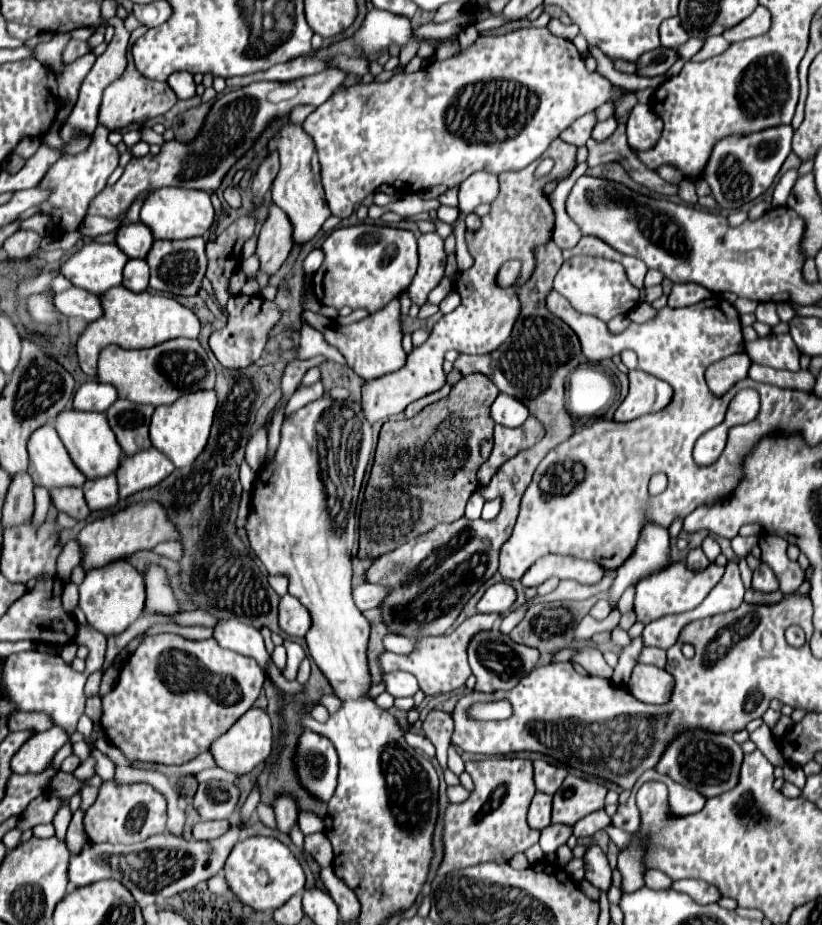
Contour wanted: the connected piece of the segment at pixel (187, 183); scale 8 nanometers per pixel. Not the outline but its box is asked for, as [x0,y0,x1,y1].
[88,67,346,217]

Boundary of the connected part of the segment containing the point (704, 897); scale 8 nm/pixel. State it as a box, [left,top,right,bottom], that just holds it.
[672,879,722,905]

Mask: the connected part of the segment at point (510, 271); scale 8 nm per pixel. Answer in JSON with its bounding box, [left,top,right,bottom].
[496,261,522,287]

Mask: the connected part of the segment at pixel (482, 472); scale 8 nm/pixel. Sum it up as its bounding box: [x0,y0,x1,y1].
[478,417,544,485]

